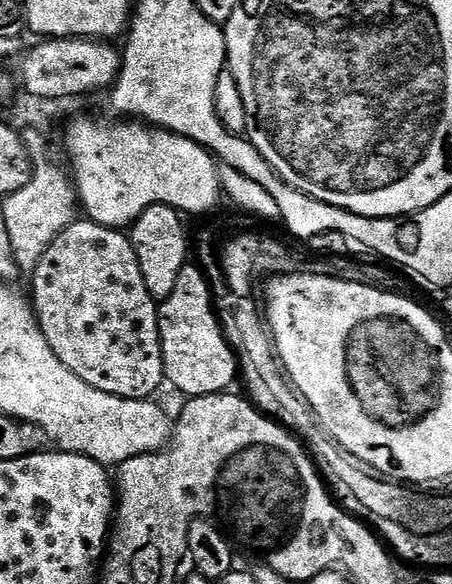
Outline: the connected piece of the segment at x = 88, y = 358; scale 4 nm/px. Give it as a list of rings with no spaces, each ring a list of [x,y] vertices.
[[[87,218],[73,222],[35,261],[36,269],[32,272],[32,296],[30,303],[36,313],[39,324],[50,350],[67,366],[82,382],[94,386],[94,390],[102,390],[106,394],[114,394],[127,400],[146,400],[155,397],[160,383],[165,383],[164,359],[162,358],[162,342],[160,341],[160,314],[157,301],[153,300],[150,290],[146,290],[146,278],[142,278],[142,266],[138,266],[138,254],[134,250],[131,239],[123,231],[107,228]]]

